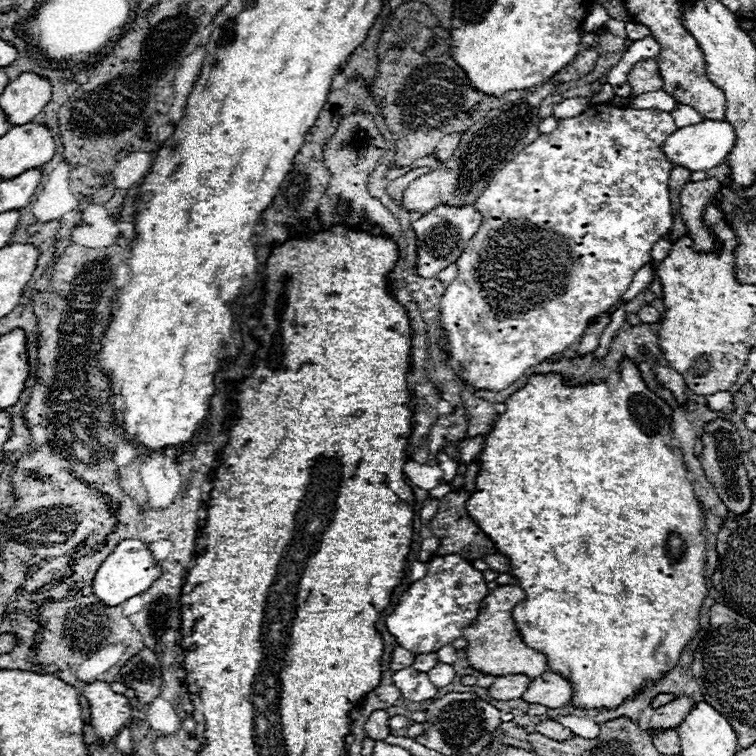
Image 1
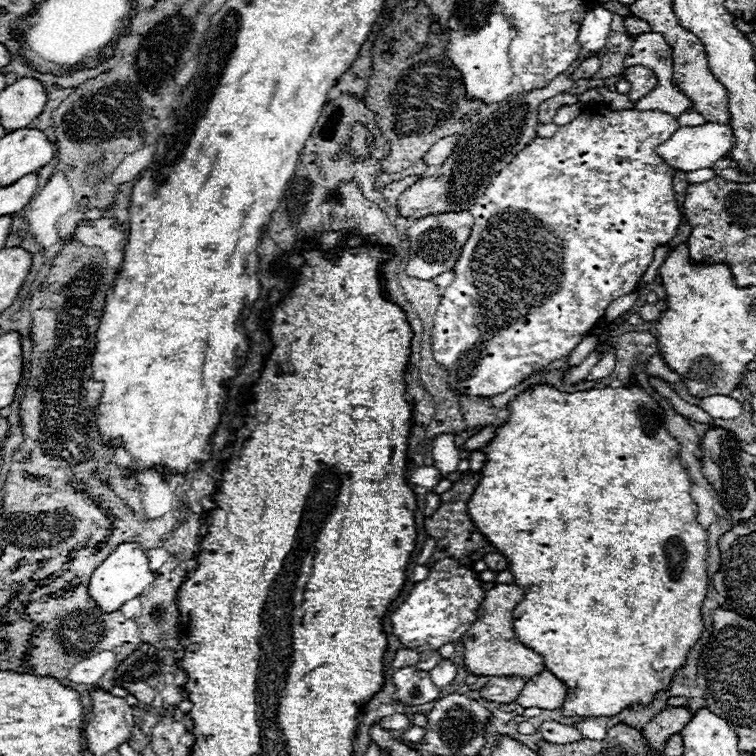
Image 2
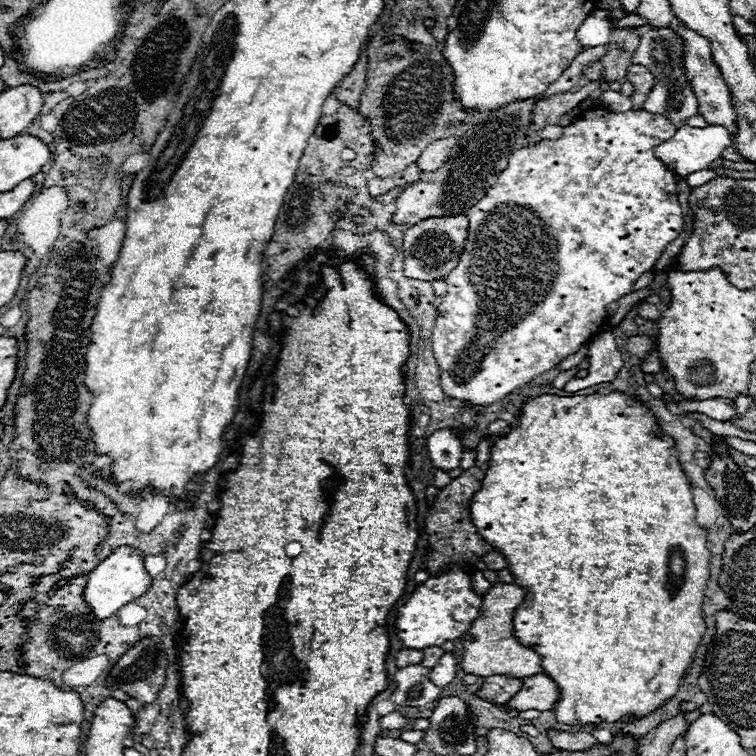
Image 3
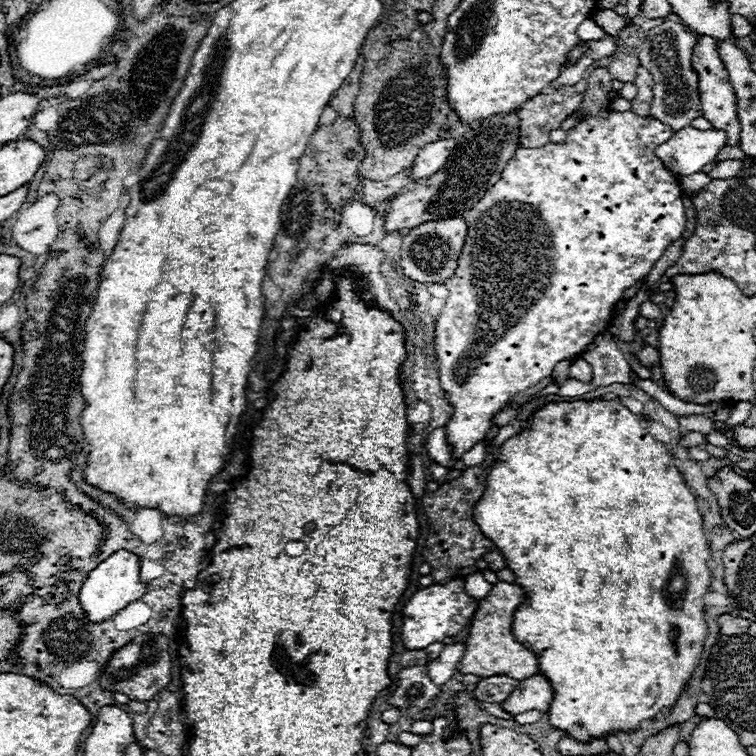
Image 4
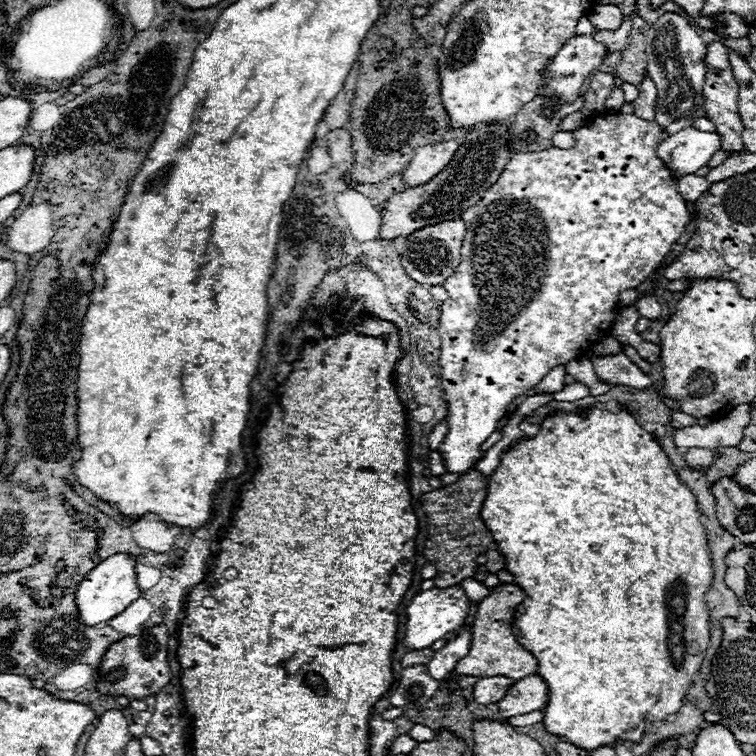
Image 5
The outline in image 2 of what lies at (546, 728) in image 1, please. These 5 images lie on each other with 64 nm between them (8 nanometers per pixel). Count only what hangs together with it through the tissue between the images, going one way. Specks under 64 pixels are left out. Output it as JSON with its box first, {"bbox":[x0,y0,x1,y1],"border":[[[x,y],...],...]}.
{"bbox":[538,722,584,744],"border":[[[544,722],[538,730],[544,736],[544,740],[548,740],[550,744],[574,744],[584,740],[584,736],[578,730],[570,726],[562,726],[558,722]]]}

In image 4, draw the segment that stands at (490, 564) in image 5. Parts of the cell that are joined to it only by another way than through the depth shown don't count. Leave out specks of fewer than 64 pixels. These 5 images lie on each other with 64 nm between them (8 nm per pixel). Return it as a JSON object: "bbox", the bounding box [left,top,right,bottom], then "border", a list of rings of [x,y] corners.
{"bbox":[486,550,506,572],"border":[[[498,550],[488,552],[488,554],[486,554],[486,562],[488,562],[488,570],[492,570],[492,572],[506,568],[506,560],[504,560],[504,556],[502,556]]]}

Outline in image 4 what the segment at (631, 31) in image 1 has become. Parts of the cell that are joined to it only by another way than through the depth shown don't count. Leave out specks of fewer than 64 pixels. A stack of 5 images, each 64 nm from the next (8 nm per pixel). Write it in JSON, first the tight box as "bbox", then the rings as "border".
{"bbox":[592,10,626,36],"border":[[[596,10],[594,16],[592,16],[592,20],[598,26],[602,26],[602,30],[606,34],[612,34],[612,36],[618,34],[626,26],[626,18],[624,16],[618,16],[614,10]]]}

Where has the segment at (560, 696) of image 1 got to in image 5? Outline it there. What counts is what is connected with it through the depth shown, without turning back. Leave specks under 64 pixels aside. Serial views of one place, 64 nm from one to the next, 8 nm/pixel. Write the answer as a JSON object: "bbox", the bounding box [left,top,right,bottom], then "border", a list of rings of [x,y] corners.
{"bbox":[496,676,548,718],"border":[[[526,676],[522,680],[516,680],[514,686],[506,692],[506,696],[496,702],[504,718],[528,714],[532,710],[542,710],[548,700],[548,688],[546,682],[540,676]]]}

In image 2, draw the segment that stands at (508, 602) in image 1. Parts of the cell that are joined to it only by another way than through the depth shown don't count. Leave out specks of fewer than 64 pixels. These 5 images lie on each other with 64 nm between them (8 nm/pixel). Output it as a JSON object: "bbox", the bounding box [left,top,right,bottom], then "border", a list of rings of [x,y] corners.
{"bbox":[464,584,544,678],"border":[[[496,584],[486,590],[478,620],[470,626],[464,636],[464,664],[476,676],[522,676],[532,678],[544,672],[544,658],[532,648],[518,642],[512,626],[512,612],[524,598],[524,590],[516,584]]]}

